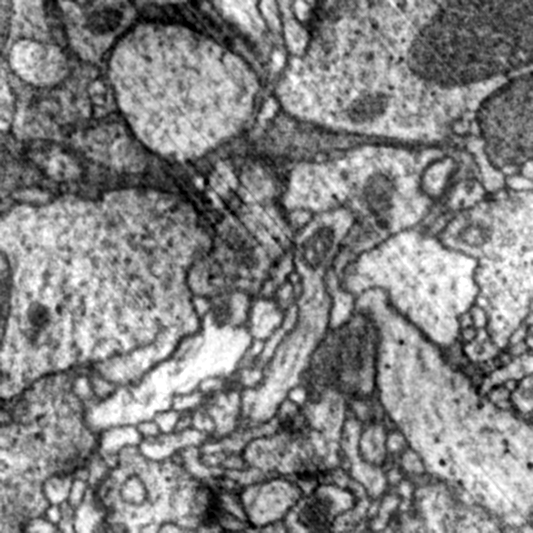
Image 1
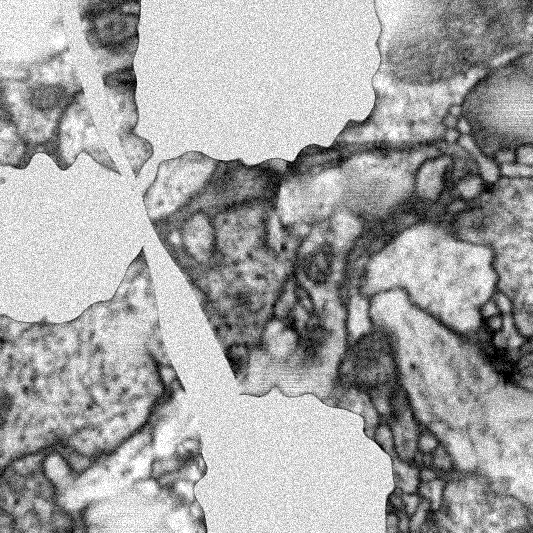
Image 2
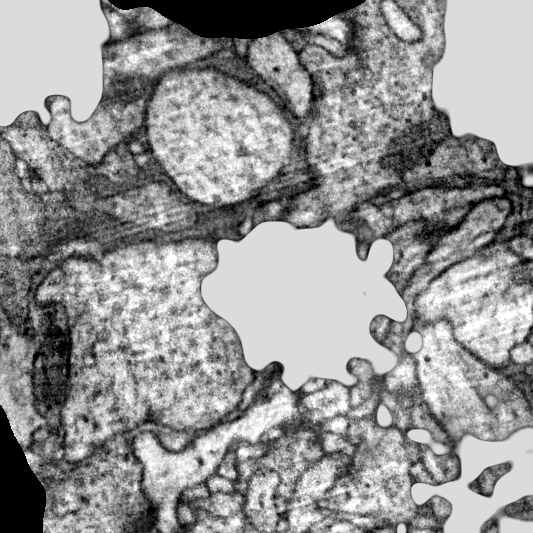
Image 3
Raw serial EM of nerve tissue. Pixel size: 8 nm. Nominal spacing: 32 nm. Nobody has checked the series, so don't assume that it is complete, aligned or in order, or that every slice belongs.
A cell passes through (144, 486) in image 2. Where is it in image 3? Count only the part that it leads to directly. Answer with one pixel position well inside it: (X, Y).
(228, 469)

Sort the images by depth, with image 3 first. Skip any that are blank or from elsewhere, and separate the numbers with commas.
3, 2, 1

